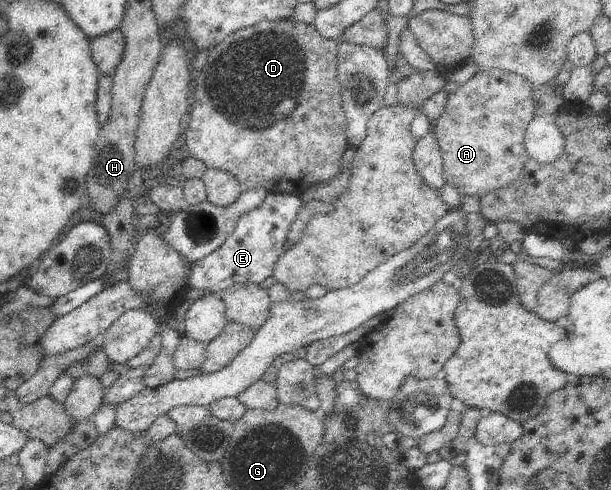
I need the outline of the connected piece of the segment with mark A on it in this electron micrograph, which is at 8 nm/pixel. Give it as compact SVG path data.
M500 69L478 71L466 84L452 87L443 113L435 120L434 132L442 153L446 183L456 187L461 197L473 195L481 199L494 189L519 179L521 170L529 159L524 146L524 135L529 122L536 115L532 100L534 87L534 83L526 77Z

